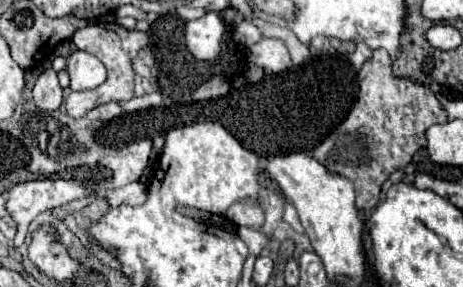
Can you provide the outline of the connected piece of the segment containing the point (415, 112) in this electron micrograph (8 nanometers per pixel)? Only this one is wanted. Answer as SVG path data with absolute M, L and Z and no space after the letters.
M383 48L375 50L371 58L363 64L359 70L359 94L357 102L353 104L347 118L313 150L313 158L319 160L331 174L339 174L349 178L355 184L357 190L357 208L359 210L371 210L379 204L379 192L385 180L397 170L403 170L413 154L421 148L425 148L425 130L431 124L447 122L447 112L441 108L437 96L423 84L411 80L411 78L399 78L393 74L391 68L391 56Z

